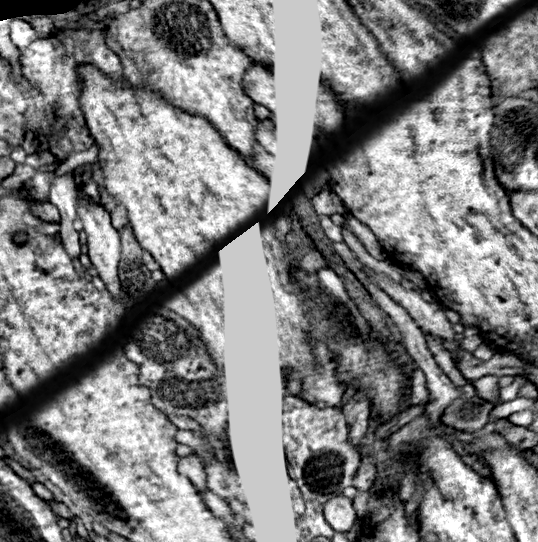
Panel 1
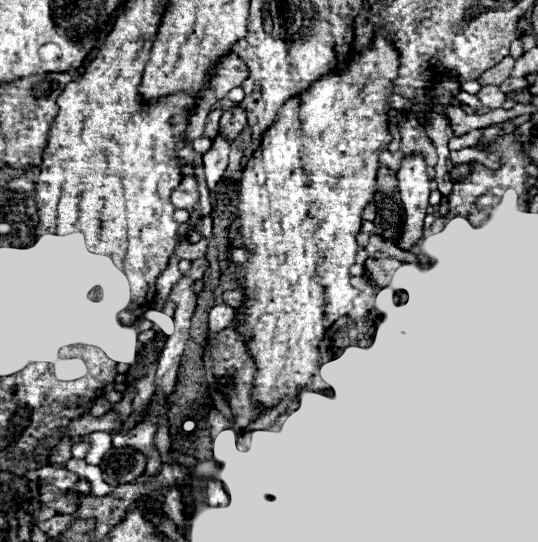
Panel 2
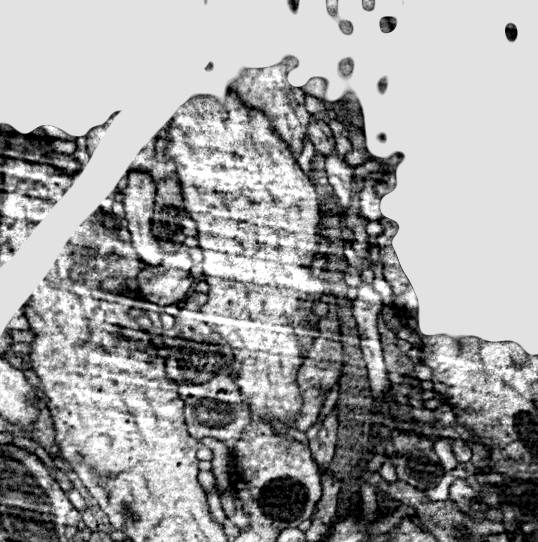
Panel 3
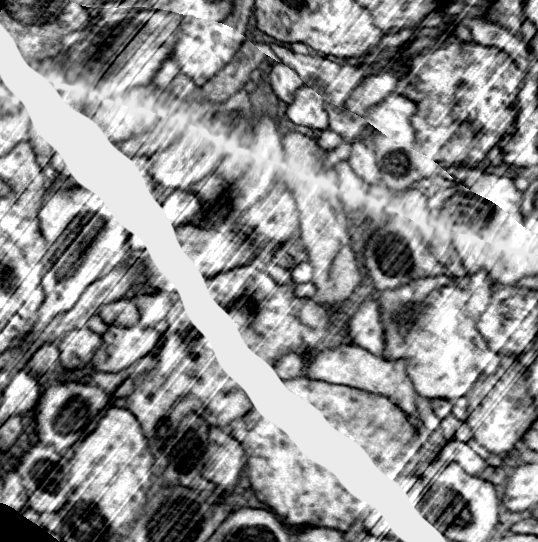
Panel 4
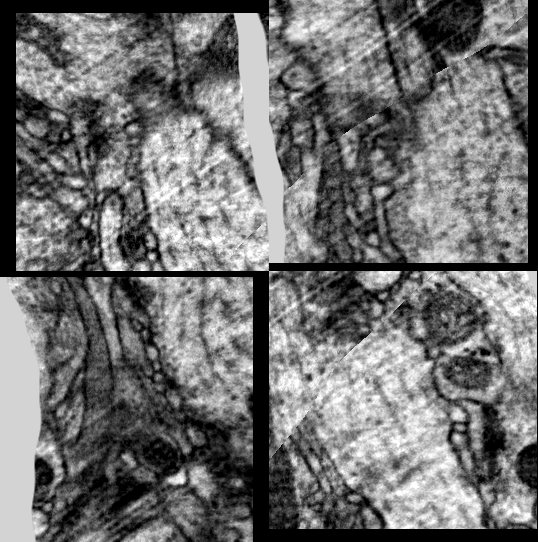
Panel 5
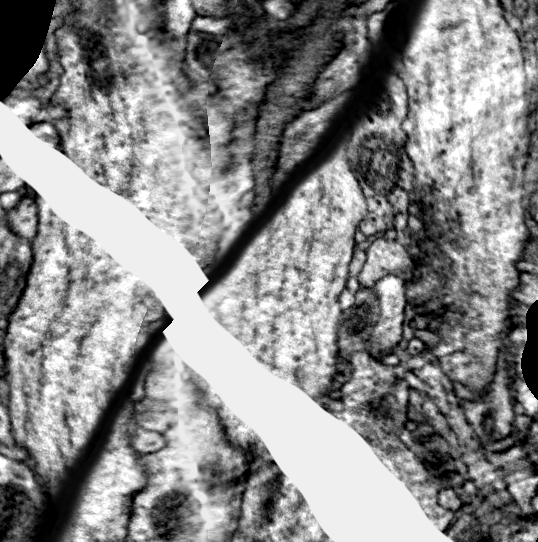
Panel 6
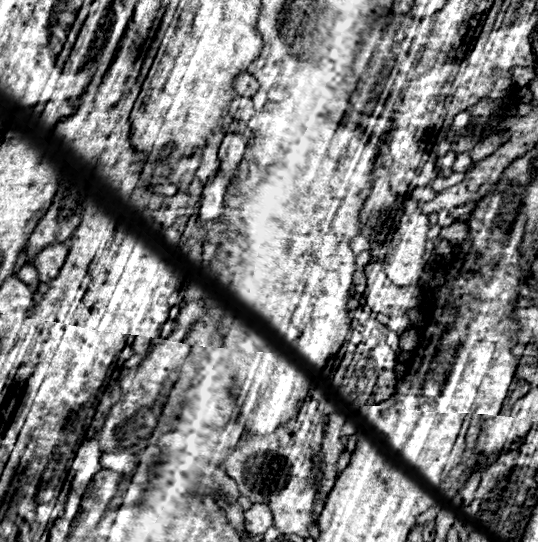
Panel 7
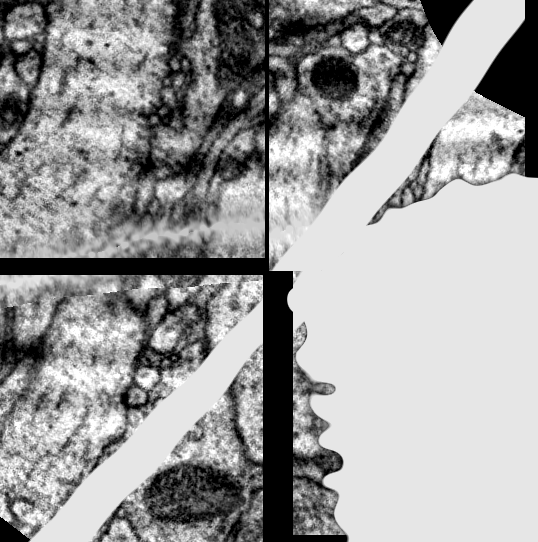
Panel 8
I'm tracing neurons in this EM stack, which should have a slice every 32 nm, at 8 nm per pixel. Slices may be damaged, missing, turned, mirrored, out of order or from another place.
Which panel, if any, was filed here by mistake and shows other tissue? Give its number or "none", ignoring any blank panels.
4

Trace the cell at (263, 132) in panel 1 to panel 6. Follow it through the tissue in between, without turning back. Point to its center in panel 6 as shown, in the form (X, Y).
(160, 384)

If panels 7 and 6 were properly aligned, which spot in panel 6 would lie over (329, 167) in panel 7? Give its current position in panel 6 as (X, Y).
(291, 359)

